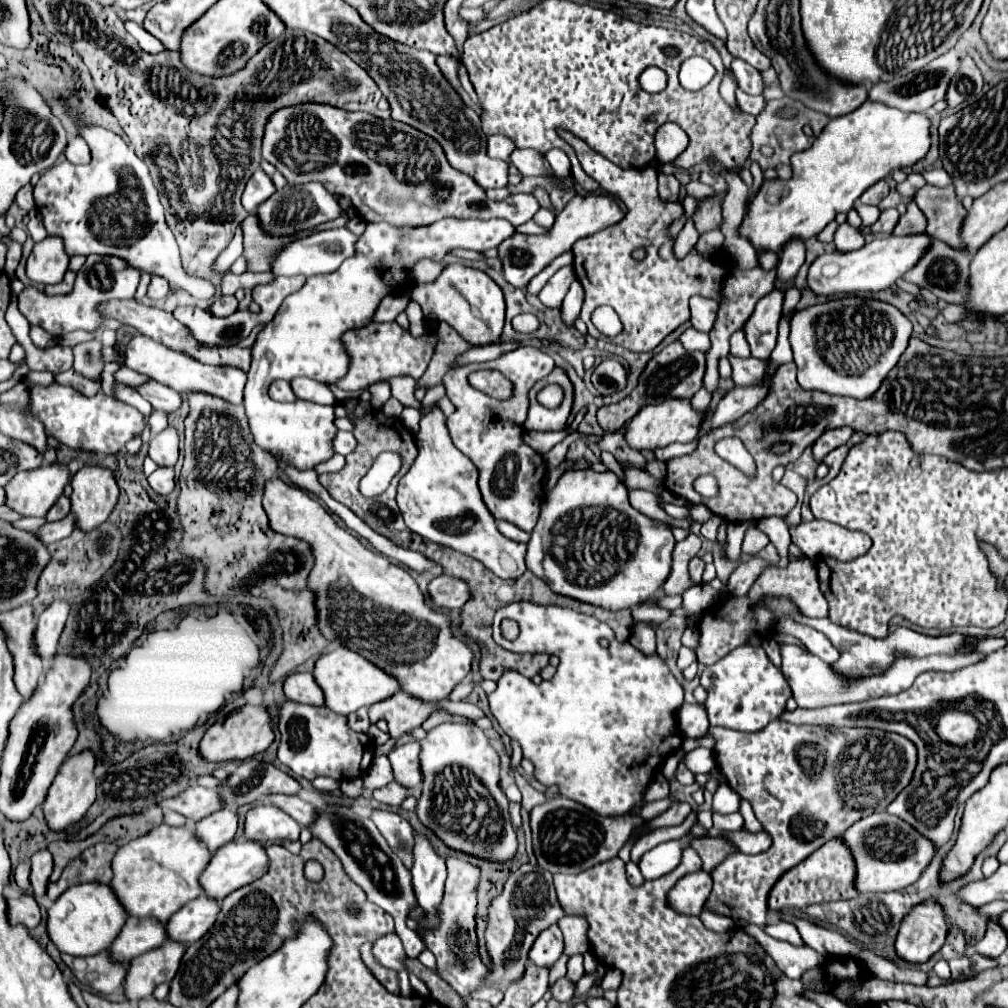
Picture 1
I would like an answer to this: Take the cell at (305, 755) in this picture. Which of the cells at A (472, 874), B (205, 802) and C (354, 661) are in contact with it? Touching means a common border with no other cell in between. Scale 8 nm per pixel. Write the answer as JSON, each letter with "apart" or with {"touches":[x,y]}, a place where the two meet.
{"A":"apart","B":"apart","C":{"touches":[335,711]}}

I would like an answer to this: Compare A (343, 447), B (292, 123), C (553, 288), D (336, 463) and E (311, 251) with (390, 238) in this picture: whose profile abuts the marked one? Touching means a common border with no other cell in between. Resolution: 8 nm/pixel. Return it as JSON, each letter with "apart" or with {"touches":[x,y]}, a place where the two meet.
{"A":{"touches":[333,441]},"B":{"touches":[443,219]},"C":"apart","D":{"touches":[323,460]},"E":{"touches":[339,265]}}

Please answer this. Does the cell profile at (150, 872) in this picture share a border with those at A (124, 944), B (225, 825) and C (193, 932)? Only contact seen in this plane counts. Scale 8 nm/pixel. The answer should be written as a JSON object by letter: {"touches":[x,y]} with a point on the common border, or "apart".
{"A":{"touches":[149,916]},"B":{"touches":[200,839]},"C":{"touches":[183,905]}}

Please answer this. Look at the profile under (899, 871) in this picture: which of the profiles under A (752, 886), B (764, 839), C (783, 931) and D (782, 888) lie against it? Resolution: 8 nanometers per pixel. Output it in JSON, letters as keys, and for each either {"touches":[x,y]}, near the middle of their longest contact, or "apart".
{"A":{"touches":[862,818]},"B":"apart","C":"apart","D":{"touches":[854,863]}}

